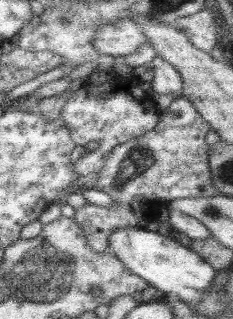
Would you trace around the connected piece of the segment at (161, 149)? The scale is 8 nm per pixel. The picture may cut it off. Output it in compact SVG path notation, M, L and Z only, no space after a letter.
M178 97L169 105L167 114L160 114L158 122L149 132L114 146L110 153L106 154L100 168L96 171L94 188L100 192L106 192L110 198L114 198L114 205L110 205L109 208L100 208L84 203L81 208L74 209L73 220L82 229L86 243L94 253L100 253L106 249L107 236L110 232L120 228L138 228L142 220L150 220L149 217L144 216L144 202L165 204L167 201L176 199L197 199L217 194L212 187L212 179L210 179L210 171L208 171L209 148L204 142L208 131L208 124L194 111L189 101Z

